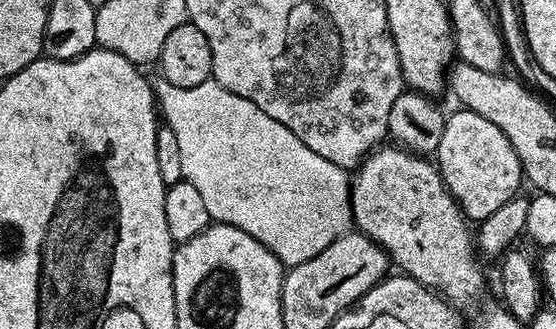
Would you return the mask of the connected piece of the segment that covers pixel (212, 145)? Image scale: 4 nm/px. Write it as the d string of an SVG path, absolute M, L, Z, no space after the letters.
M154 77L150 79L150 87L164 125L172 129L180 148L182 178L200 192L213 222L244 229L248 237L256 237L256 241L267 247L286 269L312 261L316 253L324 253L332 241L351 230L354 218L350 208L352 175L347 168L332 165L328 157L320 157L320 153L308 149L292 129L268 117L264 109L256 109L252 101L228 93L228 89L213 78L200 85L177 87L167 79Z

